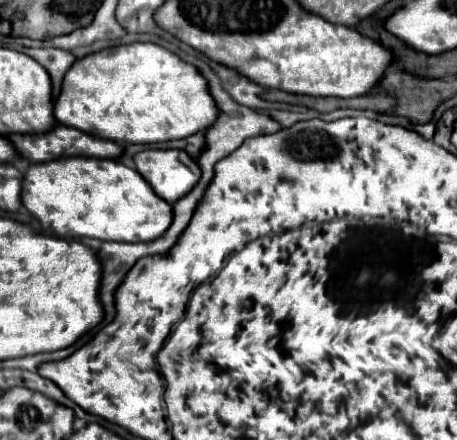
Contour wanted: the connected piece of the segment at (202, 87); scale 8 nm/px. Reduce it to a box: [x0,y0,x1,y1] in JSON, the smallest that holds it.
[54,42,218,144]

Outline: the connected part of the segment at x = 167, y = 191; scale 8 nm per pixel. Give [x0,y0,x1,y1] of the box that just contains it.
[134,150,202,202]

